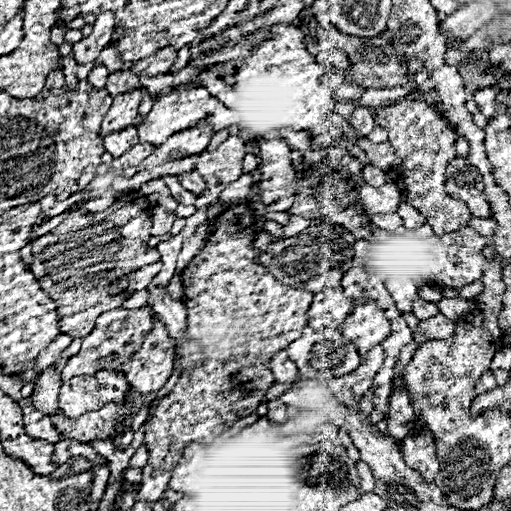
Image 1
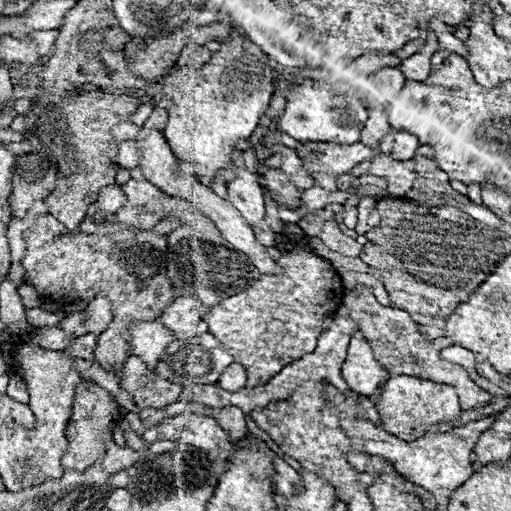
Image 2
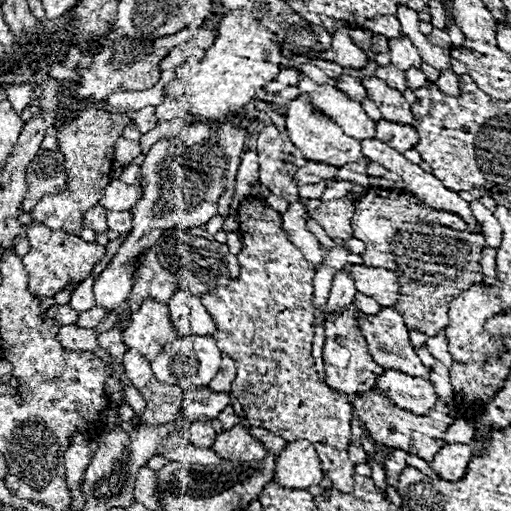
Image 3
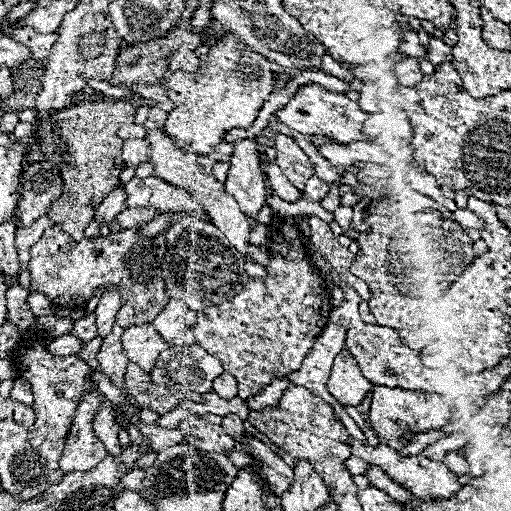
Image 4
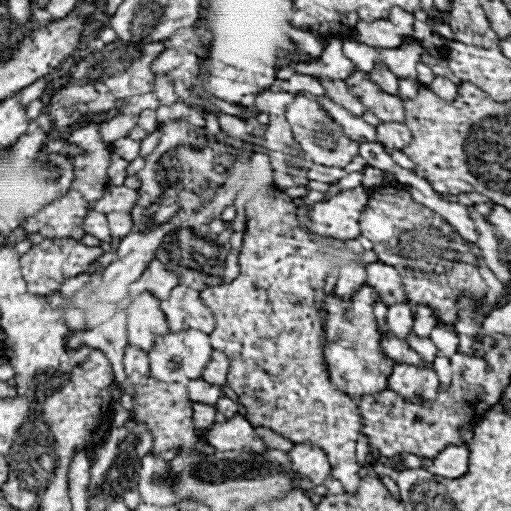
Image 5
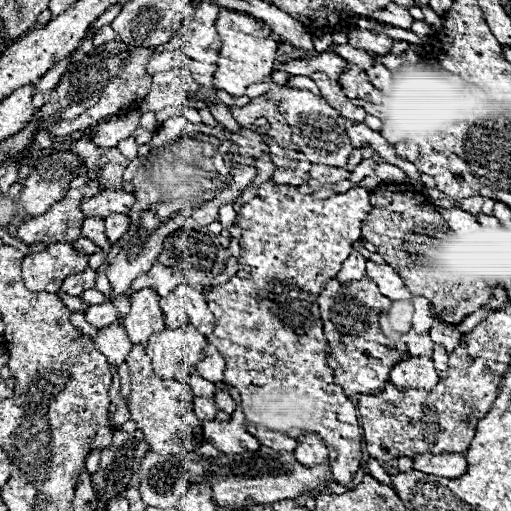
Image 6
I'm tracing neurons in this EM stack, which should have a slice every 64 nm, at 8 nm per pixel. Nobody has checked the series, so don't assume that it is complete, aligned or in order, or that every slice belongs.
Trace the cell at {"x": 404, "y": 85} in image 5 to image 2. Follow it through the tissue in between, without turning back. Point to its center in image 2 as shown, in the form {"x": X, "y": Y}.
{"x": 418, "y": 67}

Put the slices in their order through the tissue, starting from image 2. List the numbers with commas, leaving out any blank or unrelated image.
2, 4, 1, 3, 5, 6

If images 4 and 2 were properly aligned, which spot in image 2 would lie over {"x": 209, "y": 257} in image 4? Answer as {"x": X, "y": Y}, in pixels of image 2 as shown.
{"x": 217, "y": 259}

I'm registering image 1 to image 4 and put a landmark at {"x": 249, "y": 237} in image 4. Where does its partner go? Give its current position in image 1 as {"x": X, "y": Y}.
{"x": 269, "y": 233}

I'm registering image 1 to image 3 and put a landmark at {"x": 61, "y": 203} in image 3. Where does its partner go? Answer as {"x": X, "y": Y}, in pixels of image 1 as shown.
{"x": 446, "y": 210}

